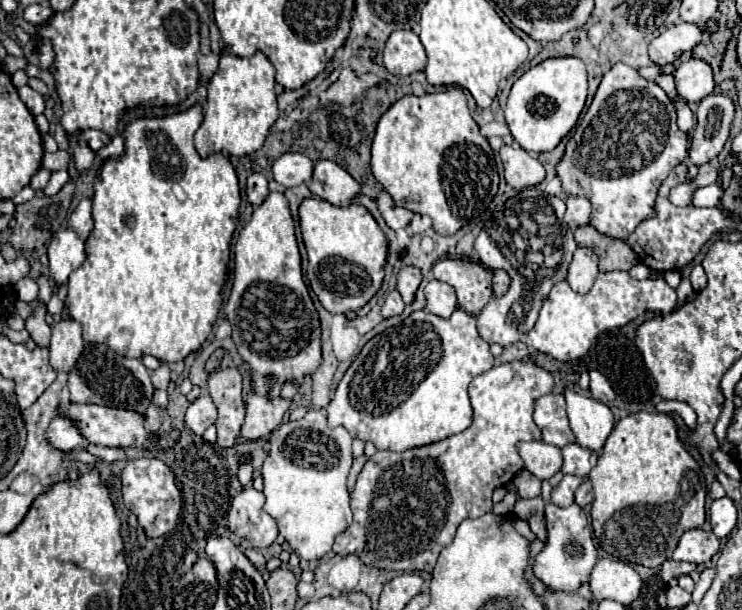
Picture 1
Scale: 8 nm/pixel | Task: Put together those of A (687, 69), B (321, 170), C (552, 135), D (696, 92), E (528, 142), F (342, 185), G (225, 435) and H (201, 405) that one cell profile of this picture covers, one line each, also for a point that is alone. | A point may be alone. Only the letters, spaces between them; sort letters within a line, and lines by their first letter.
A D
B F
C E
G
H

